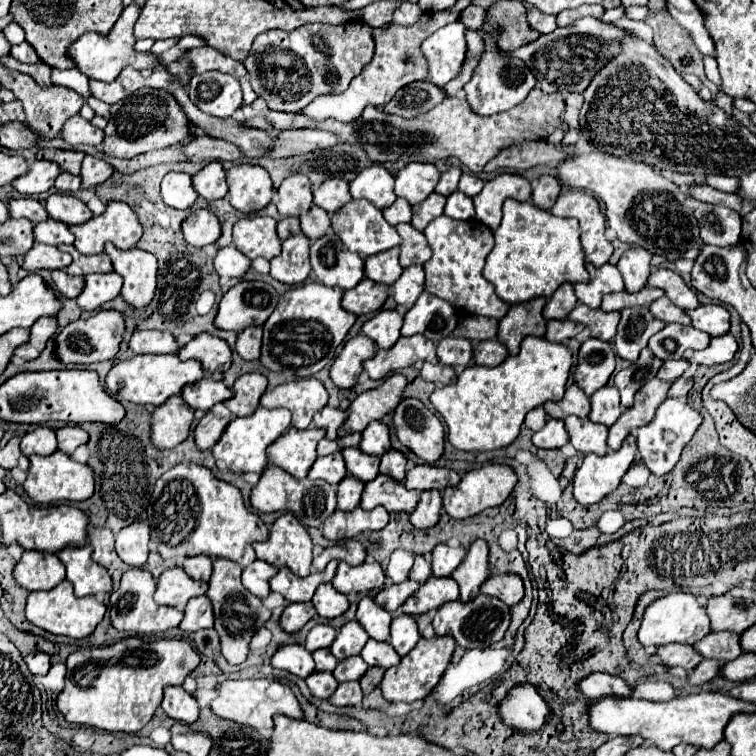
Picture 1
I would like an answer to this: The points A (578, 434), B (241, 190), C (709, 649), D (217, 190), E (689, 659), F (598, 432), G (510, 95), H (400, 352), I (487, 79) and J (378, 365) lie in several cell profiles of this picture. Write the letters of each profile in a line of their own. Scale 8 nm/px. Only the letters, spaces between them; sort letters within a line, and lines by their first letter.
A F
B
C
D
E
G I
H J

